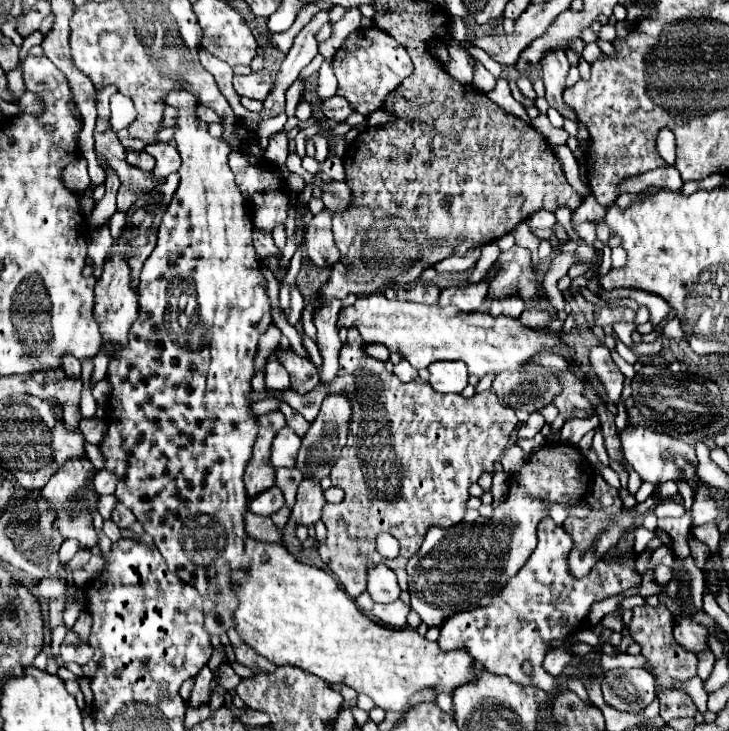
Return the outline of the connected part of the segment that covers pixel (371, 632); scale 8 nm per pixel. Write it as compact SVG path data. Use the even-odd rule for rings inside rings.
M245 537L245 551L251 557L247 571L233 571L231 585L239 597L239 607L235 609L235 631L241 641L255 649L269 663L283 667L299 667L305 673L317 675L329 685L345 683L357 693L369 695L377 707L405 713L407 701L413 693L433 687L435 693L451 693L455 687L473 681L471 671L473 659L463 651L441 651L433 641L423 639L415 629L387 629L371 619L367 619L355 605L355 599L341 589L337 579L313 565L293 559L293 555L279 543L257 541Z

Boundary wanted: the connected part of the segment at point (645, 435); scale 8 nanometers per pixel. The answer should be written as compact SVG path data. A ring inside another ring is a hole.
M627 425L621 433L621 443L623 443L623 451L625 451L625 459L627 463L639 473L639 477L647 483L659 485L665 481L679 481L679 479L693 479L695 471L697 471L697 457L695 457L695 449L675 437L669 437L667 433L661 431L653 431L649 427L643 425Z

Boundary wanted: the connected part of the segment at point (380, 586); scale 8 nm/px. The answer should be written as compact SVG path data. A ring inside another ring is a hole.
M379 563L379 565L369 565L367 567L367 593L375 603L391 603L399 599L399 583L395 573Z

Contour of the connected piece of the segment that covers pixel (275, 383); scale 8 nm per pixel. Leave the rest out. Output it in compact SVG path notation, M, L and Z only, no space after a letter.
M269 361L267 363L267 373L265 373L265 385L271 391L283 391L289 389L289 375L283 369L283 365L279 365L277 361Z

